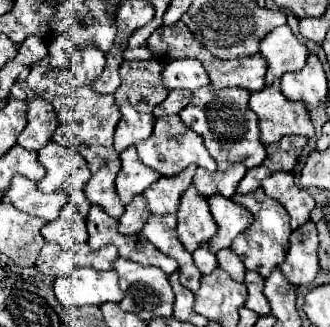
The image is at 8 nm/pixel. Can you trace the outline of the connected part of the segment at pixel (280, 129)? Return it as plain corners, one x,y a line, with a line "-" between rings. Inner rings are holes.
280,80
260,92
252,92
250,110
254,110
260,120
260,140
266,146
286,134
314,136
314,126
304,104
290,102
280,90

